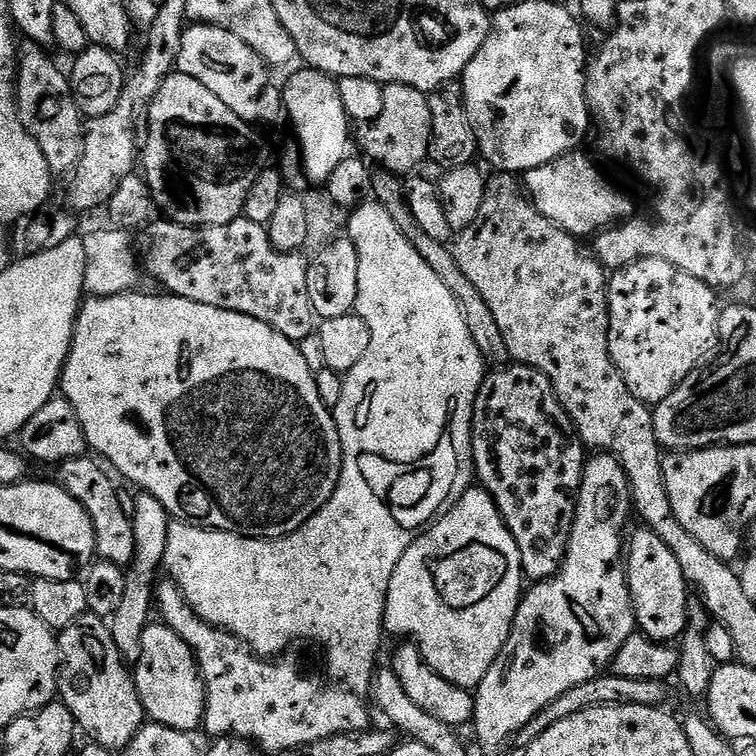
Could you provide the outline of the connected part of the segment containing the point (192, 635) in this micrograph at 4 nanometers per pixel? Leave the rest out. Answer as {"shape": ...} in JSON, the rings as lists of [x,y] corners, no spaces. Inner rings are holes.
{"shape":[[[171,582],[161,583],[154,592],[154,608],[158,613],[159,619],[170,630],[174,630],[174,634],[178,634],[178,638],[182,638],[182,642],[186,642],[186,646],[192,648],[193,654],[196,656],[196,664],[200,668],[200,677],[204,679],[204,722],[202,725],[203,731],[209,732],[209,737],[212,738],[235,738],[237,740],[247,740],[251,742],[257,749],[260,748],[264,752],[281,752],[281,754],[287,754],[295,748],[301,748],[307,744],[313,744],[324,738],[330,738],[331,736],[338,736],[340,734],[346,734],[347,732],[366,732],[370,727],[370,721],[368,721],[368,708],[363,704],[361,697],[357,693],[348,691],[343,686],[337,686],[335,683],[327,682],[323,684],[316,676],[311,676],[306,669],[300,665],[300,660],[293,654],[284,654],[279,658],[261,658],[252,651],[248,645],[238,639],[234,634],[224,631],[223,628],[216,628],[213,624],[208,624],[198,614],[194,614],[194,610],[186,602],[186,598],[180,592],[180,587]]]}

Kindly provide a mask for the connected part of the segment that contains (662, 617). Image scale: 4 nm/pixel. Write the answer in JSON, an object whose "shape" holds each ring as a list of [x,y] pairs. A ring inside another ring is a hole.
{"shape":[[[637,528],[626,544],[628,589],[632,595],[636,627],[659,644],[679,641],[684,635],[684,627],[688,625],[690,585],[682,574],[682,566],[678,566],[678,558],[670,554],[666,542],[662,542],[662,538],[648,528]]]}

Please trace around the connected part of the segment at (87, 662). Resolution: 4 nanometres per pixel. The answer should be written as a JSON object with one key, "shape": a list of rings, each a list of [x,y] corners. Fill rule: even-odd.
{"shape":[[[86,614],[78,622],[74,622],[59,633],[58,643],[62,657],[58,677],[59,699],[75,718],[77,729],[83,735],[85,732],[91,743],[102,746],[113,754],[123,753],[132,739],[140,733],[140,729],[144,727],[146,717],[133,673],[130,671],[123,654],[118,650],[118,646],[114,646],[111,627],[99,616]]]}

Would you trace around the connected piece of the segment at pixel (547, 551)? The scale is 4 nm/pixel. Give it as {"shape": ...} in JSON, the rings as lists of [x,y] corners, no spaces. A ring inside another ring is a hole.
{"shape":[[[509,363],[507,366],[496,366],[496,368],[485,375],[482,386],[478,390],[478,398],[474,402],[474,410],[472,411],[472,446],[470,449],[470,464],[476,467],[476,476],[479,487],[485,488],[490,494],[490,498],[494,498],[494,502],[498,506],[498,510],[502,514],[502,518],[506,522],[506,526],[510,530],[510,534],[514,538],[514,542],[518,542],[518,554],[520,555],[520,570],[525,577],[529,576],[529,581],[539,582],[541,580],[551,580],[553,576],[559,572],[560,567],[564,565],[564,555],[568,553],[568,539],[572,533],[574,526],[574,518],[576,517],[576,496],[580,493],[580,483],[582,482],[582,474],[586,463],[586,449],[584,443],[580,441],[576,435],[576,428],[572,424],[572,419],[566,414],[566,410],[562,406],[562,402],[558,402],[558,398],[554,394],[554,386],[550,386],[550,382],[544,374],[538,370],[534,370],[525,364]]]}

